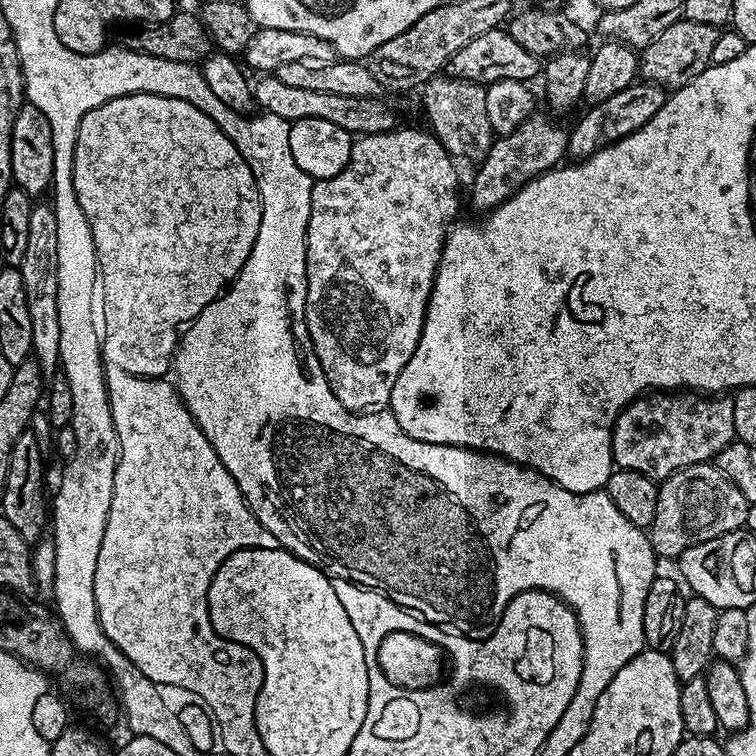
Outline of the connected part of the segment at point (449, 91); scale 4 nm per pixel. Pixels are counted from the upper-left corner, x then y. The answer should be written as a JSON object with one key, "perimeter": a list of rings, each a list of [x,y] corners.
{"perimeter":[[[437,74],[423,85],[424,112],[428,115],[430,131],[457,161],[480,162],[487,155],[494,139],[490,118],[486,118],[486,87],[451,74]]]}

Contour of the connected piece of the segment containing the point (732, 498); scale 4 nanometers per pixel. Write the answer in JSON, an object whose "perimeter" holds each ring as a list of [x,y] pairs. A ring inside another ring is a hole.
{"perimeter":[[[715,463],[695,464],[670,474],[658,484],[658,510],[650,529],[657,557],[678,558],[695,544],[710,542],[722,534],[739,532],[748,523],[748,499],[716,469]]]}

